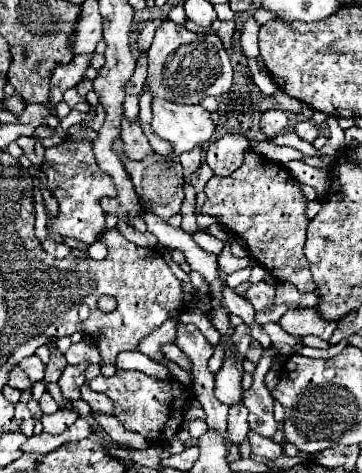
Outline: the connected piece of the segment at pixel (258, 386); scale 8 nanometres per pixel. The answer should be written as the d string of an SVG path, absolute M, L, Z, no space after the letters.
M267 349L257 363L257 369L253 373L253 385L243 393L243 403L249 409L249 425L251 431L263 435L263 437L273 437L277 431L277 421L273 419L273 397L267 391L263 379L269 371L269 365L275 357L275 349Z

